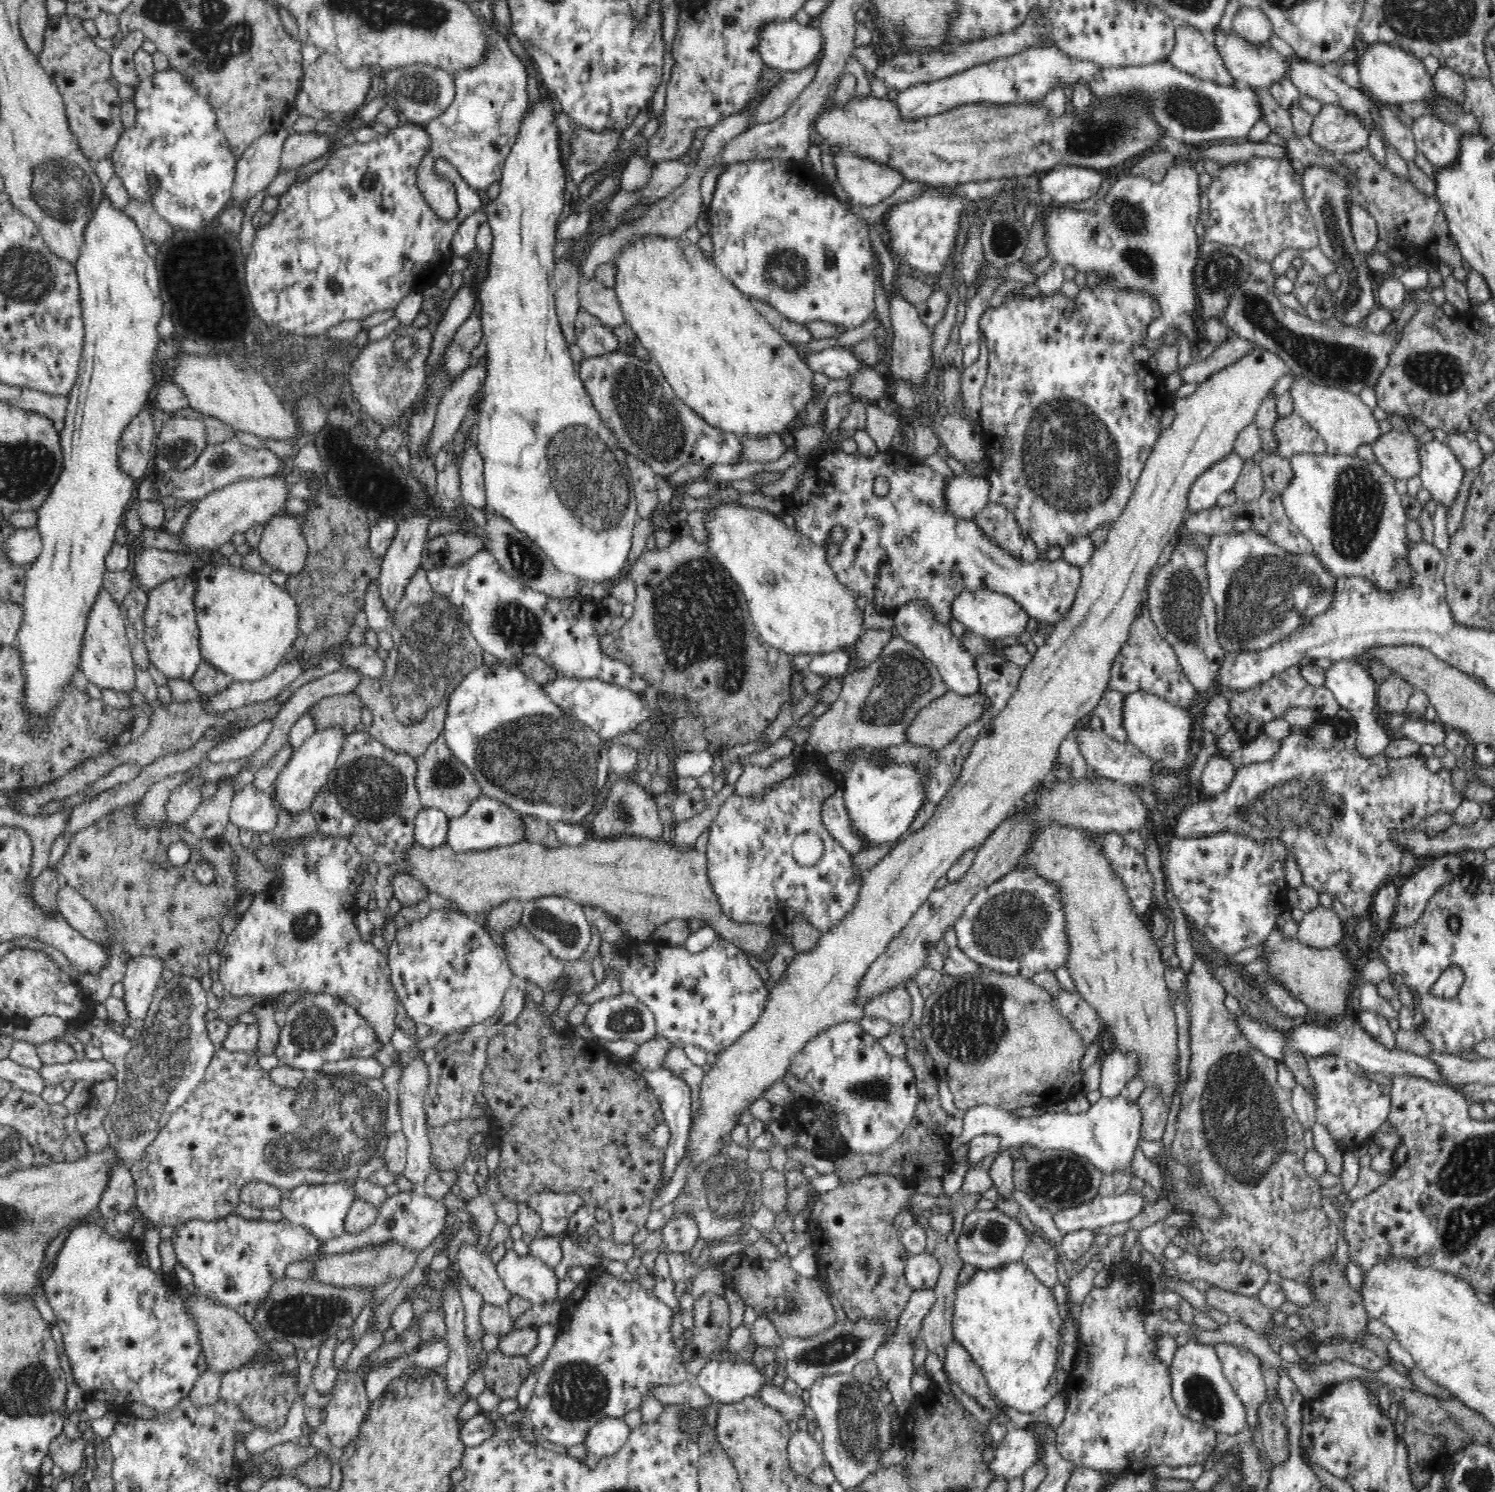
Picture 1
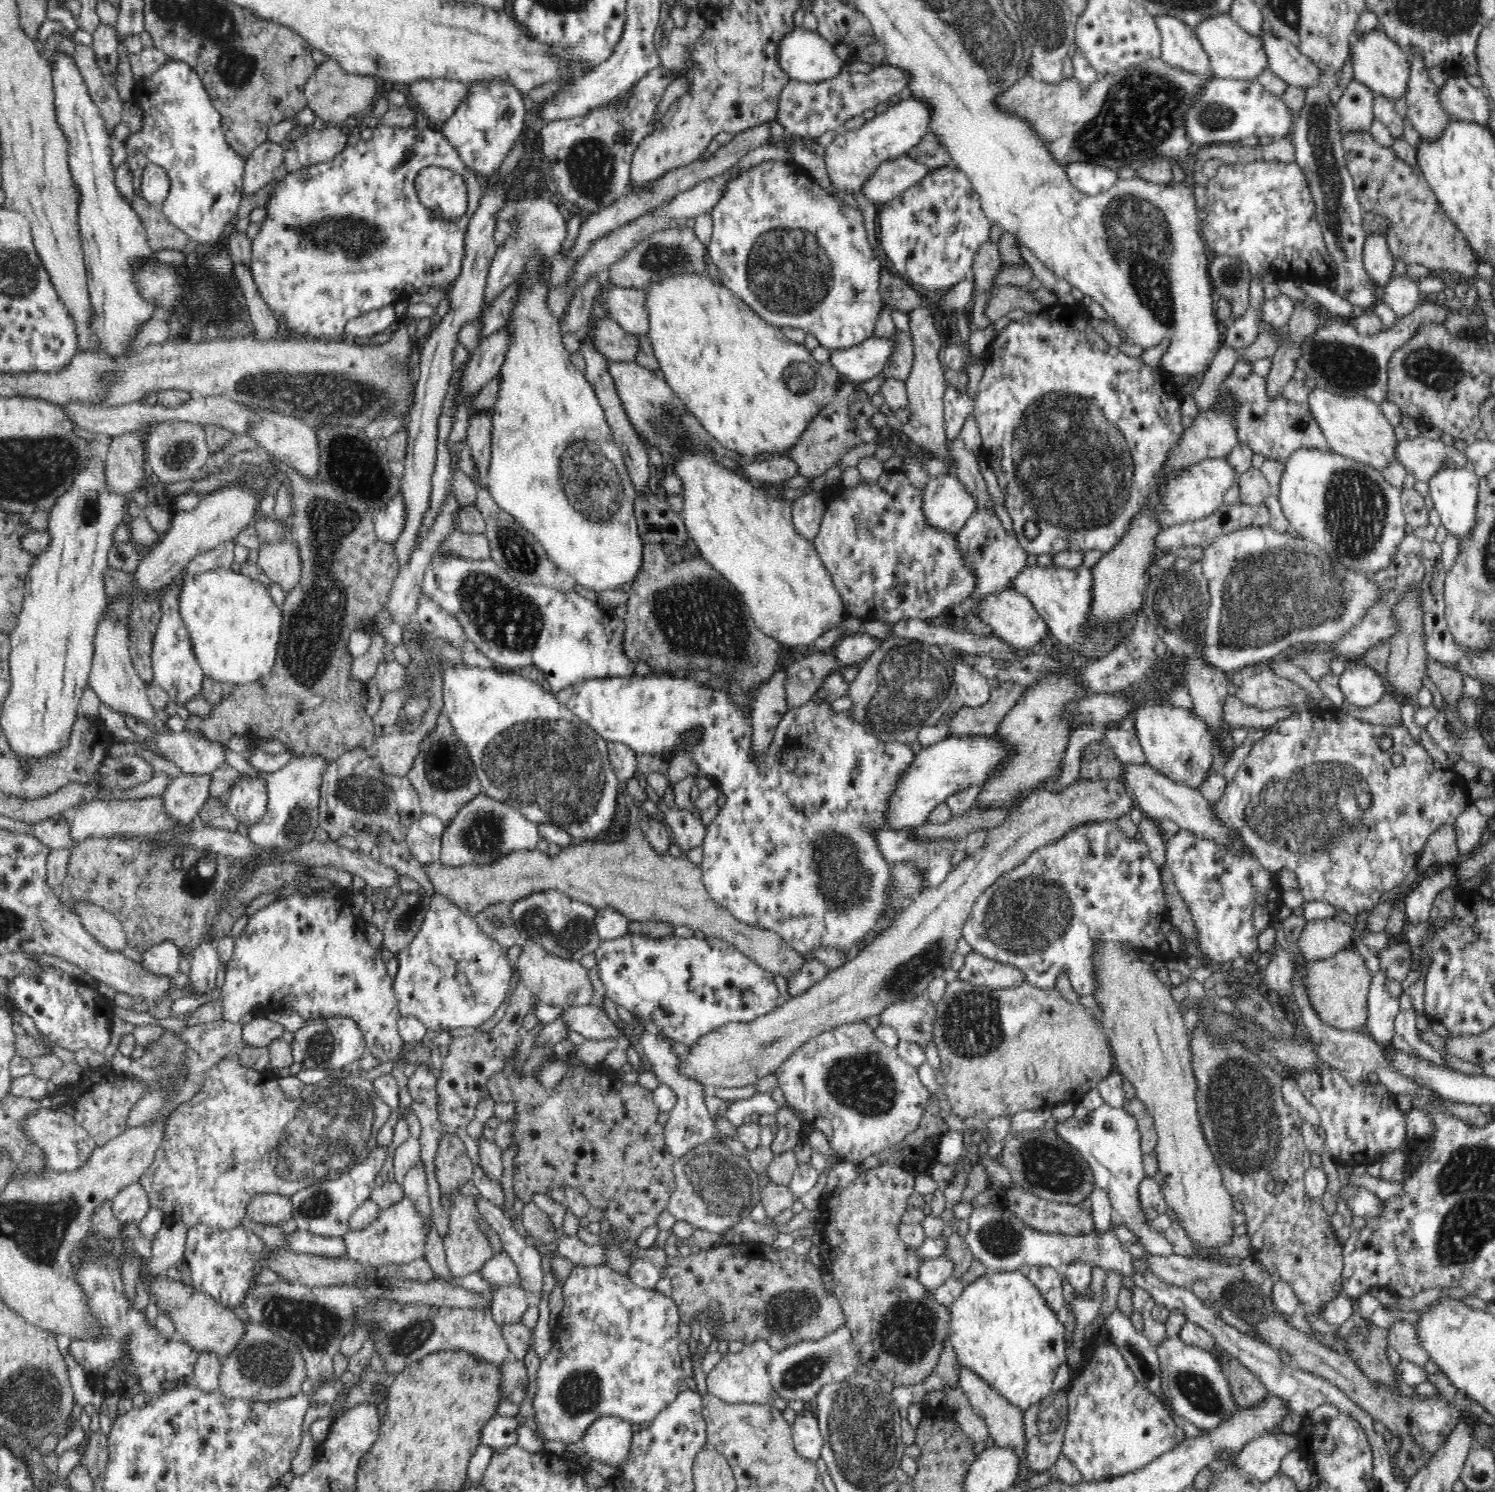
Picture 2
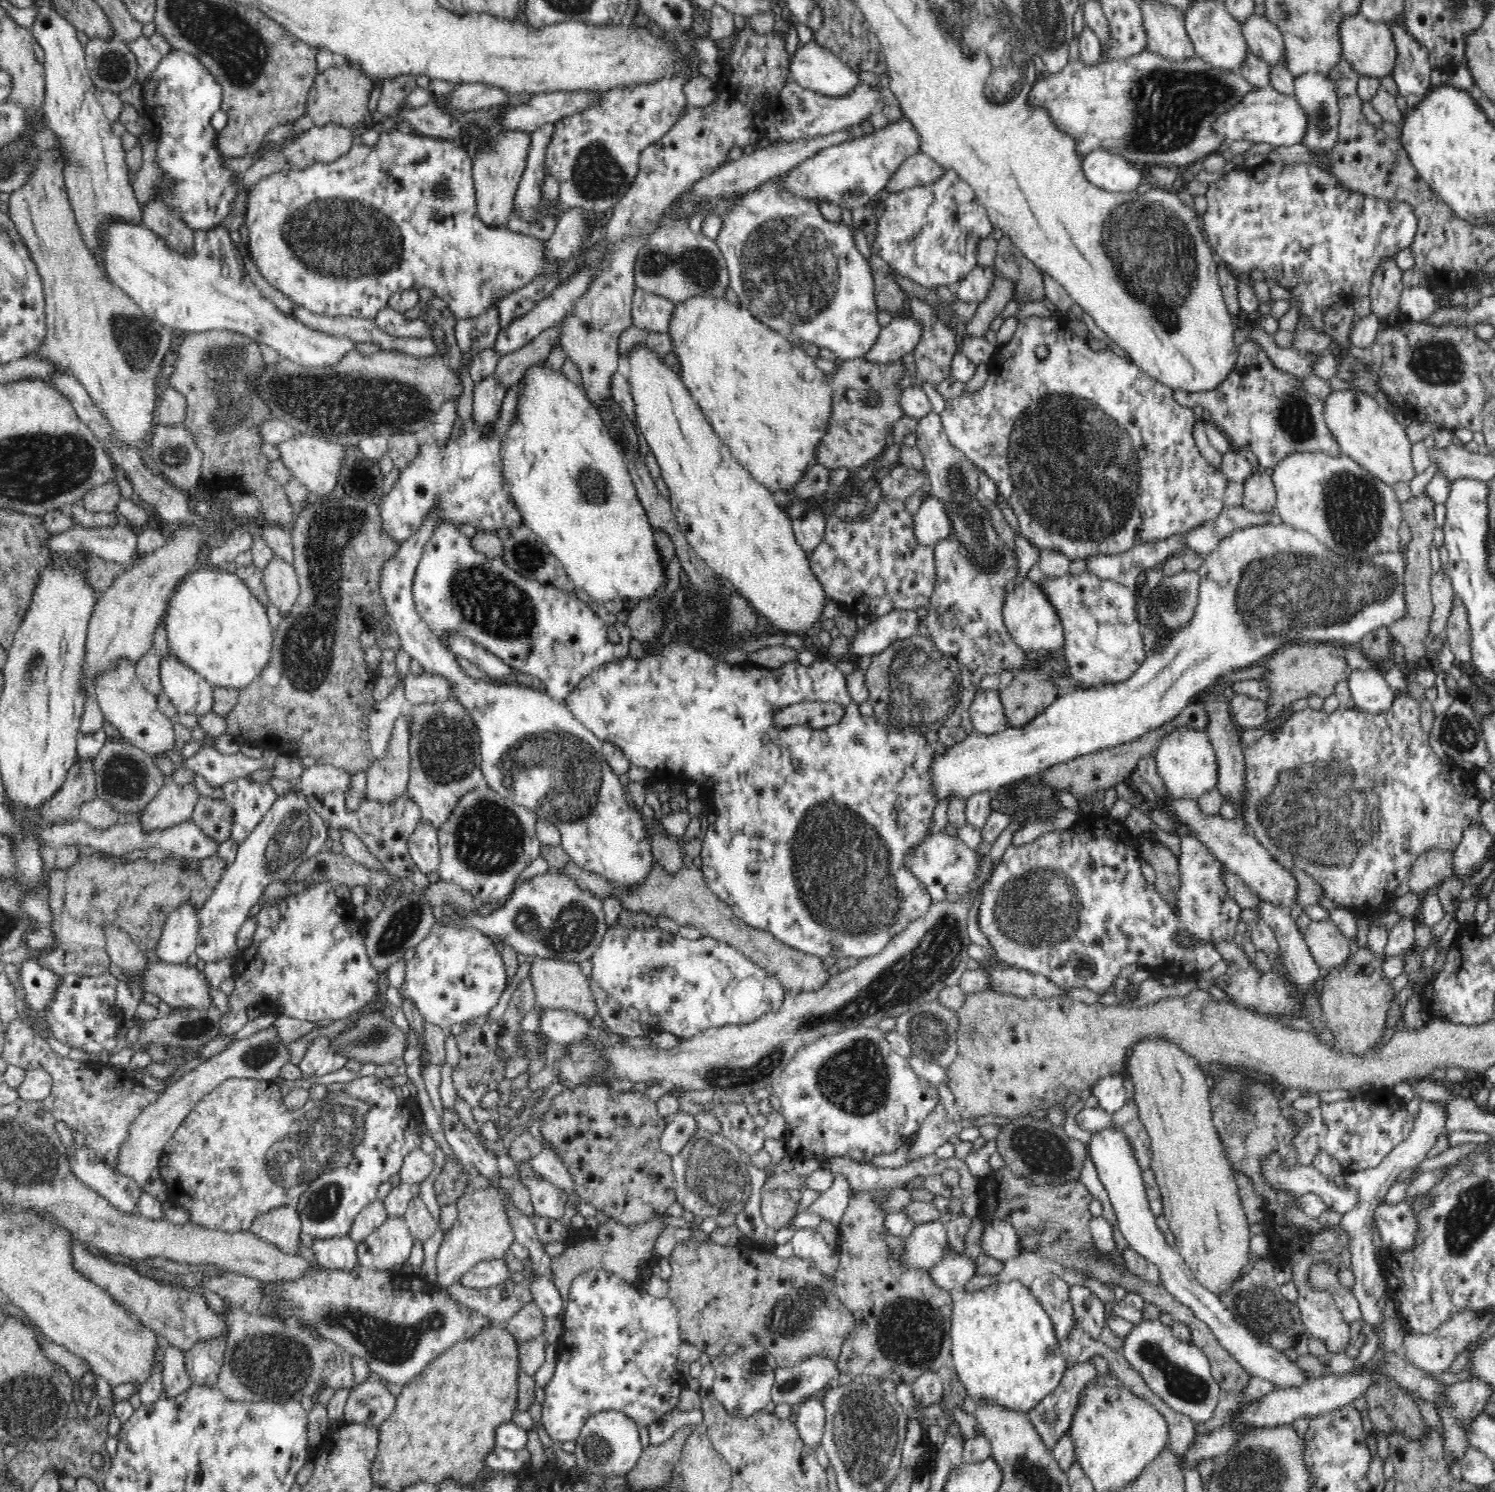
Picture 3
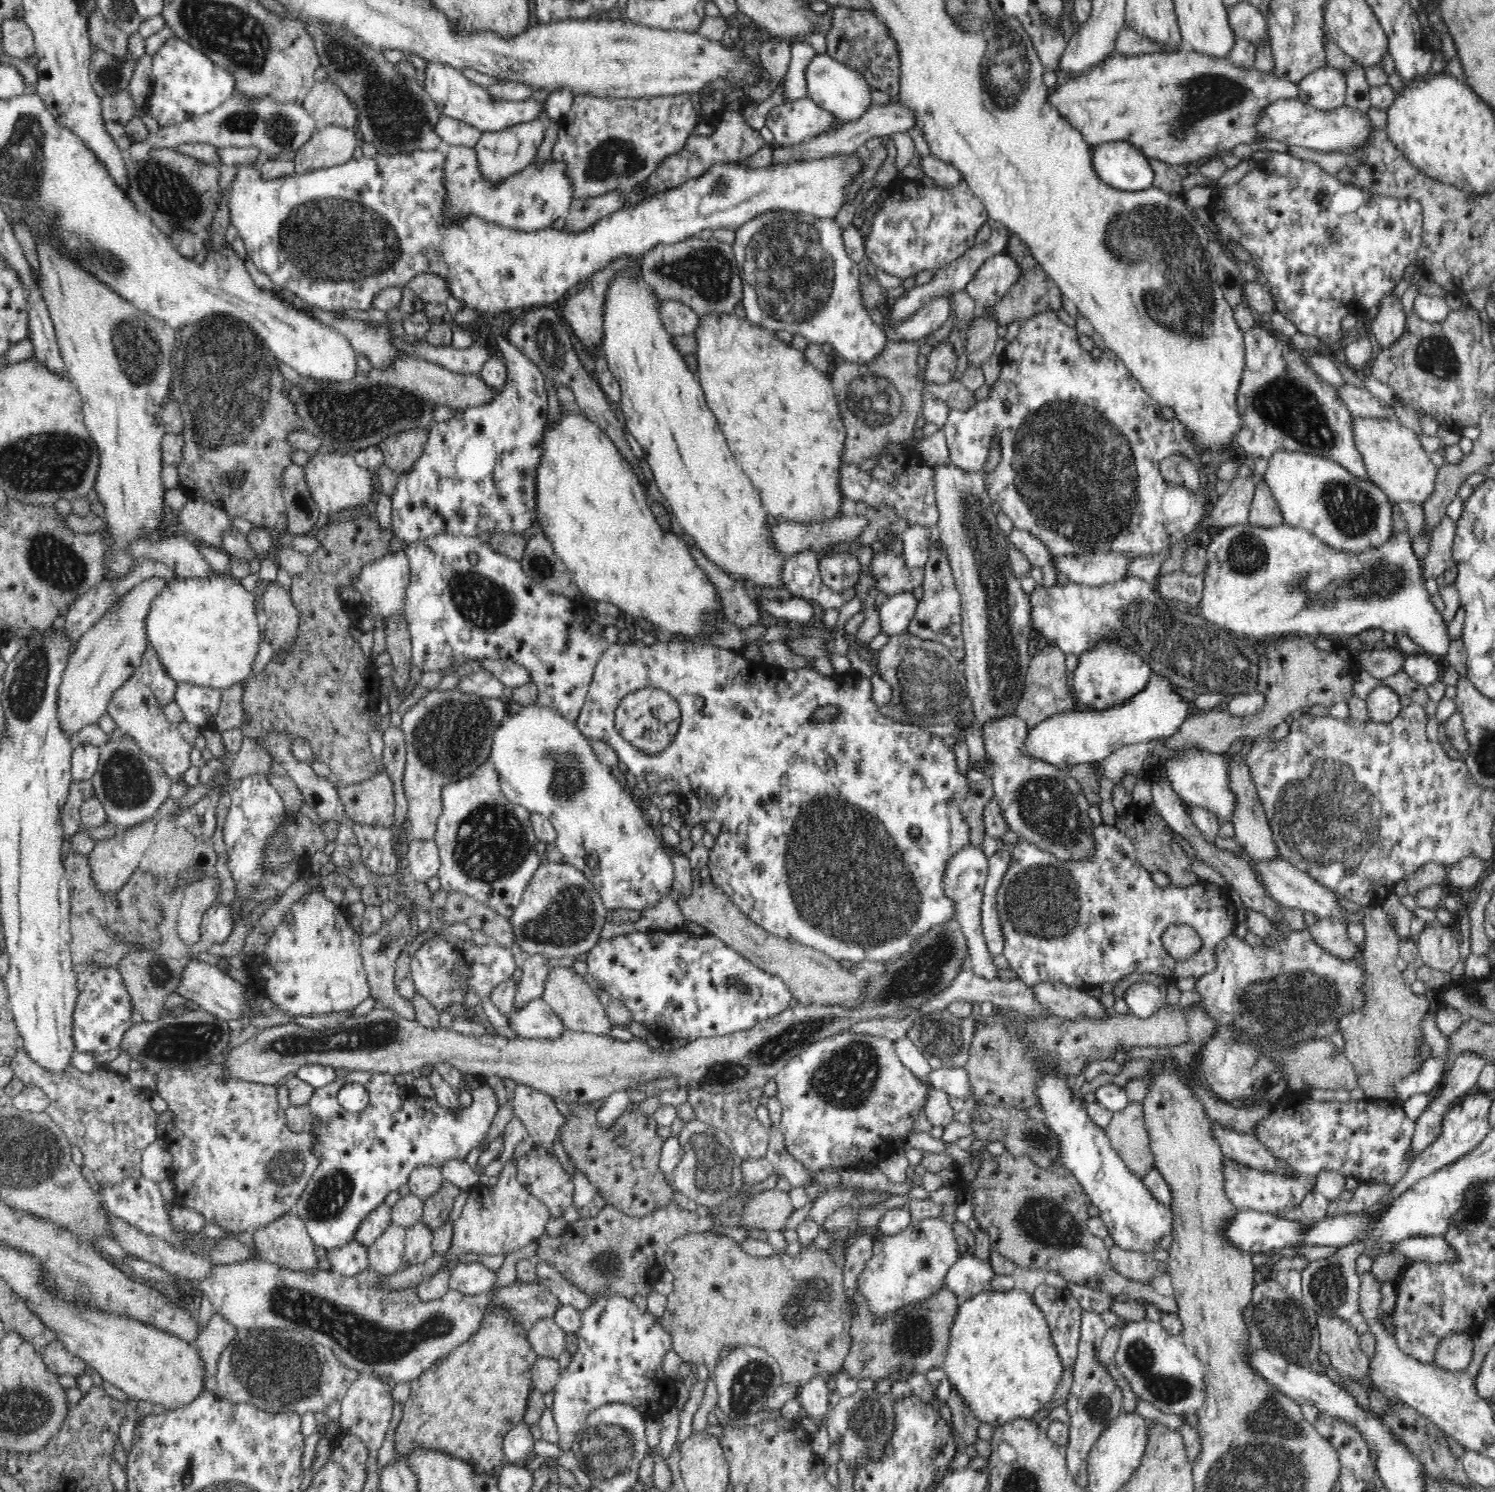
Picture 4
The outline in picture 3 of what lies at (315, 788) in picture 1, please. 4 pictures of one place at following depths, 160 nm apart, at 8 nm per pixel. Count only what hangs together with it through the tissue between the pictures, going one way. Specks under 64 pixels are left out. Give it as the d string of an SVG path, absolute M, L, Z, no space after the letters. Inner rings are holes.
M300 792L276 798L269 812L262 816L244 840L239 843L234 862L226 866L222 880L198 912L200 943L195 952L205 963L234 957L238 952L236 936L246 922L250 908L263 901L262 896L270 884L285 880L304 861L326 847L328 839L324 819L302 798ZM298 796L298 800L296 800Z

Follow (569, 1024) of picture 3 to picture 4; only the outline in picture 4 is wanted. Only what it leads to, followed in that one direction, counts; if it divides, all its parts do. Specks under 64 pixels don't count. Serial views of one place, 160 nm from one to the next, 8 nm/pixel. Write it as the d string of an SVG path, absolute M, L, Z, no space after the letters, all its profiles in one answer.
M543 998L531 1000L523 1007L505 1012L509 1027L518 1037L525 1039L560 1038L563 1027L561 1018L544 1002Z

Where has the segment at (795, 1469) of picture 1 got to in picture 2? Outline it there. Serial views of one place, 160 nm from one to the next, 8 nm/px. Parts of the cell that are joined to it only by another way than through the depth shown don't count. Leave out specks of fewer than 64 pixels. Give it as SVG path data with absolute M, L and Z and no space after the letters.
M803 1410L797 1414L791 1431L793 1446L801 1458L815 1462L821 1457L824 1441L814 1412Z

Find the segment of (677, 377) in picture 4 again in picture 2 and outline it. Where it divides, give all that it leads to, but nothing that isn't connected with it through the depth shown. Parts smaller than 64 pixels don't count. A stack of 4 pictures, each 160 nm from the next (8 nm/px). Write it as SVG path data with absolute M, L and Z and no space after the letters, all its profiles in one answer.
M688 456L684 460L676 460L674 462L673 473L682 480L682 500L683 508L681 519L685 524L687 533L690 535L691 544L697 547L700 554L704 556L704 560L708 561L708 564L712 565L728 582L732 583L732 586L736 588L738 594L742 597L742 600L746 603L750 614L753 616L756 626L760 630L766 632L766 636L770 639L778 641L780 644L790 646L812 646L813 642L821 634L824 634L827 630L841 623L846 619L846 609L843 605L842 596L832 582L831 576L828 574L827 568L823 565L823 561L820 560L820 555L816 552L815 544L813 541L806 540L795 529L792 520L792 507L790 504L786 504L786 500L775 499L760 487L753 486L750 481L744 476L740 476L734 472L734 470L724 469L724 466L720 466L718 461L710 460L709 456Z

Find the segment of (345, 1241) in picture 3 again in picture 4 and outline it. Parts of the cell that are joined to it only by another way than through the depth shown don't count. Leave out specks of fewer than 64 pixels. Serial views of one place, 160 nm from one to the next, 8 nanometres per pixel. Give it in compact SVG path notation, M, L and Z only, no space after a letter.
M352 1240L342 1248L332 1248L327 1251L334 1272L352 1277L357 1276L369 1267L367 1247L356 1240Z

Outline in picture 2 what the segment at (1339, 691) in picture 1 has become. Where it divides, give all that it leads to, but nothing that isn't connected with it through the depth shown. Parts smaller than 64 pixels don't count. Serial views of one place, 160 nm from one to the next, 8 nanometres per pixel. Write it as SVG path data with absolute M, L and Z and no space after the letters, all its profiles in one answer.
M1350 662L1340 674L1340 689L1347 703L1367 708L1387 693L1384 678L1363 663Z

